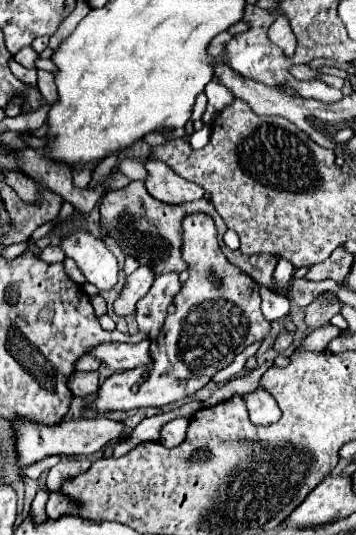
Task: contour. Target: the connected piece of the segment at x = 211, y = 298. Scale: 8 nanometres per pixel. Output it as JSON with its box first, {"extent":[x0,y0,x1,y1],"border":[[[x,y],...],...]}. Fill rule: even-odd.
{"extent":[88,213,272,411],"border":[[[194,213],[182,221],[182,259],[188,265],[190,279],[174,297],[176,313],[166,317],[158,339],[150,345],[150,365],[110,375],[88,405],[92,411],[162,407],[190,397],[204,387],[216,371],[230,365],[240,351],[252,343],[266,341],[270,335],[272,323],[260,311],[260,285],[226,259],[218,245],[212,217]],[[208,271],[222,277],[220,289],[208,281]]]}

